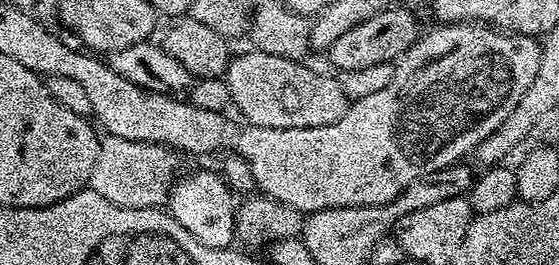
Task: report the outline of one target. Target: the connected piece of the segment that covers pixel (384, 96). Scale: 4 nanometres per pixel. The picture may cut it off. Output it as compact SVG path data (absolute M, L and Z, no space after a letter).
M455 22L453 24L440 24L436 29L428 34L423 33L417 41L406 50L394 67L392 80L377 92L371 95L365 95L362 98L353 99L347 105L346 111L342 114L340 120L334 123L325 123L313 126L312 128L264 128L263 126L243 125L243 130L237 126L230 118L225 118L226 114L221 110L210 111L208 108L196 107L189 100L177 102L177 97L171 96L166 92L147 92L142 87L132 84L124 76L115 72L109 61L98 57L94 62L26 62L24 68L28 68L36 75L49 76L68 76L68 80L76 80L88 92L88 100L92 100L92 115L98 118L97 125L106 129L107 135L132 140L133 142L156 142L160 146L167 147L175 152L184 150L188 154L206 154L209 150L222 150L221 152L237 152L240 157L248 162L251 166L251 176L253 185L261 191L265 197L274 198L278 202L283 202L285 206L290 206L293 210L309 216L318 210L340 209L345 206L370 206L386 205L394 197L400 196L402 192L412 184L418 177L424 177L426 174L434 173L437 170L444 169L454 163L461 163L467 156L473 155L474 149L496 128L500 128L502 121L516 108L520 96L528 92L528 84L536 78L536 68L540 68L540 56L542 48L539 39L534 36L527 36L519 32L507 32L502 28L495 28L489 24L475 24L469 22Z

